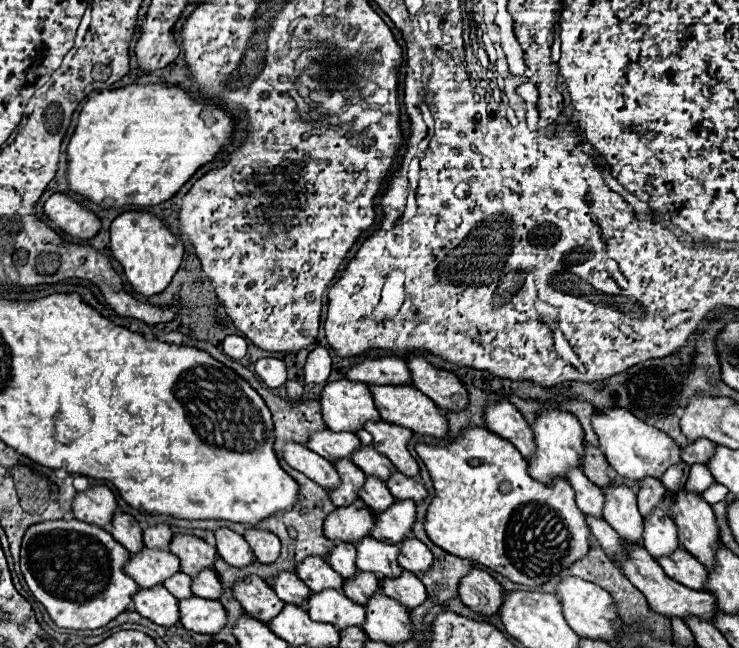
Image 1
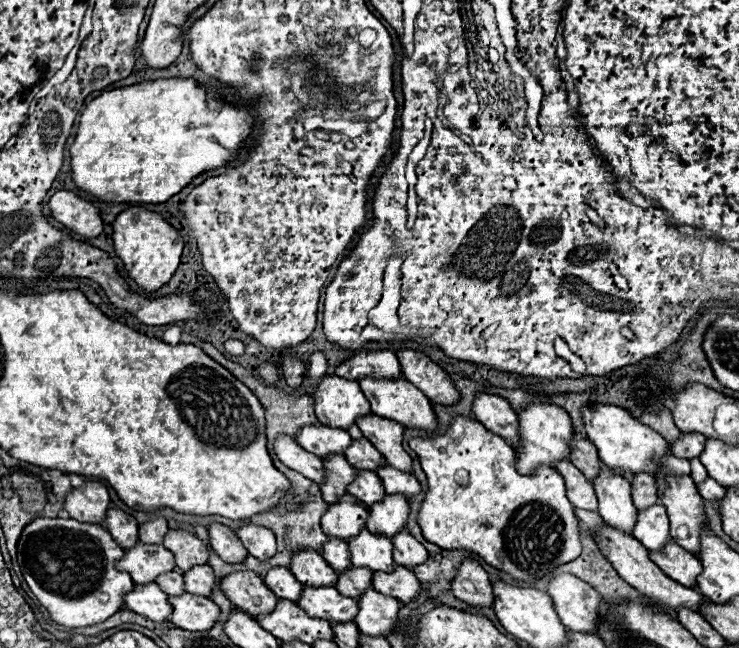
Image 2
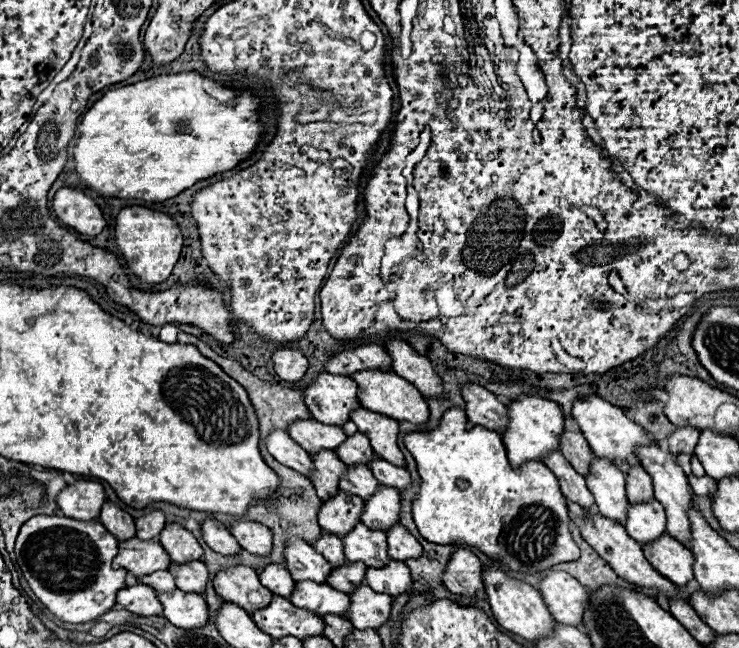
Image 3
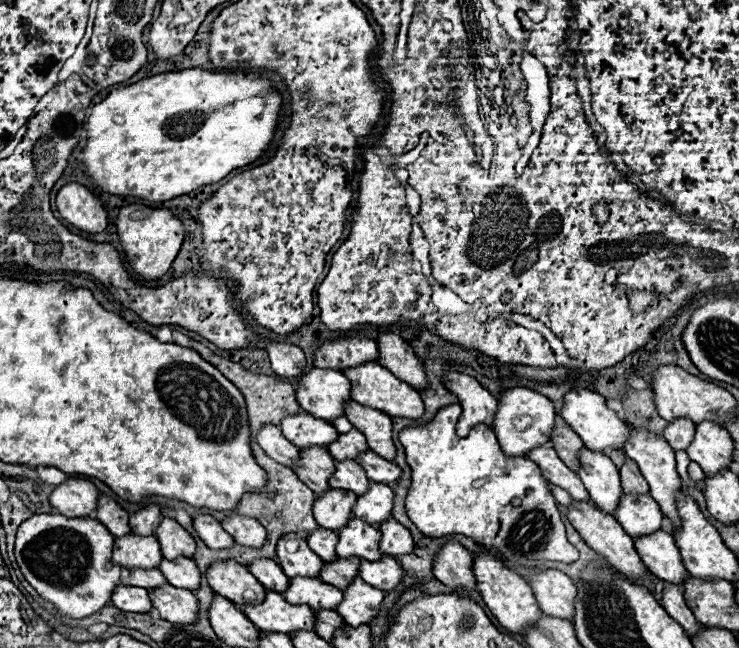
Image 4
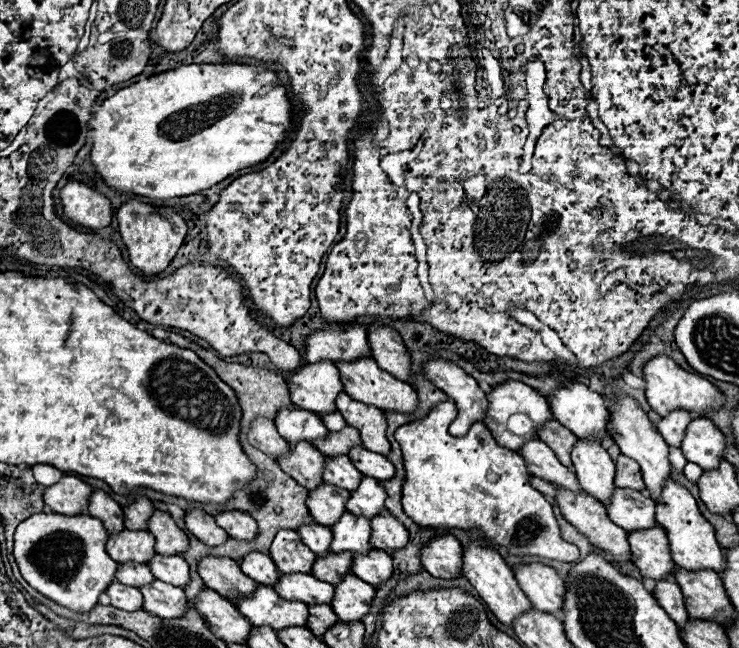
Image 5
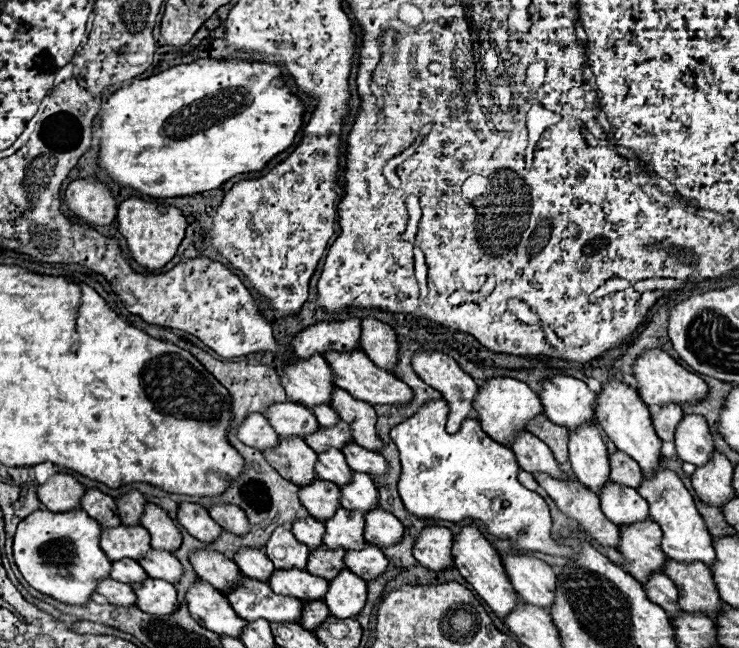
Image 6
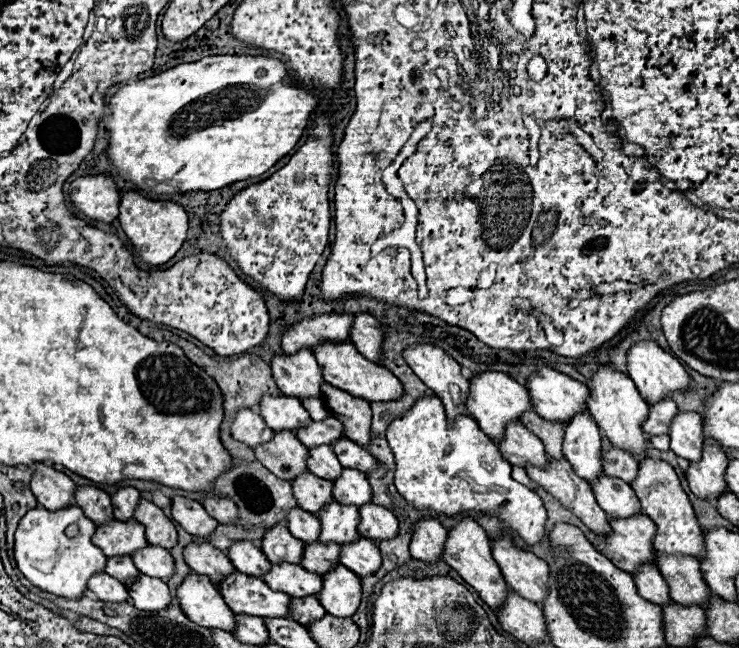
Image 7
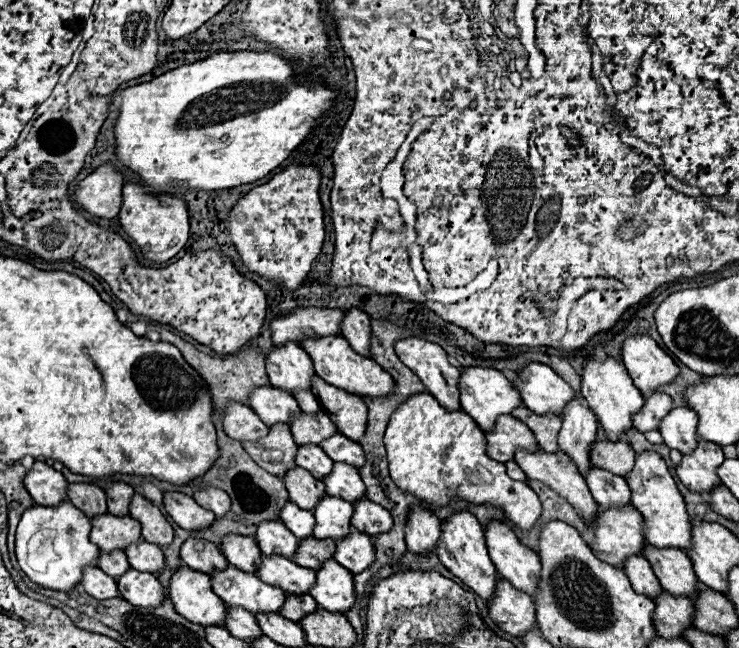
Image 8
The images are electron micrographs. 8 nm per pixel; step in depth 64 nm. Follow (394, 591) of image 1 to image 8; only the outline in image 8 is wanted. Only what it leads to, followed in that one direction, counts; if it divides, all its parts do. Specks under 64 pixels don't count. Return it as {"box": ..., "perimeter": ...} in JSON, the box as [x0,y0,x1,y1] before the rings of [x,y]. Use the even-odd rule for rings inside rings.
{"box":[334,530,374,572],"perimeter":[[[350,530],[350,536],[344,536],[342,540],[336,542],[336,552],[334,560],[342,564],[350,572],[362,572],[374,562],[374,546],[368,534],[362,534],[358,530]]]}

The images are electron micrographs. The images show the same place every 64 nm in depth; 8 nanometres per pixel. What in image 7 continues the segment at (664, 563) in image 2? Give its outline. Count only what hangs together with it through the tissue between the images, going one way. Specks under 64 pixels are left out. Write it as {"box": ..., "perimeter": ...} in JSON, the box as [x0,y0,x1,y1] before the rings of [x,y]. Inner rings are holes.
{"box":[600,514,656,572],"perimeter":[[[646,514],[630,518],[608,518],[610,532],[604,536],[600,552],[612,560],[616,568],[634,572],[640,564],[654,560],[654,532],[656,526]]]}

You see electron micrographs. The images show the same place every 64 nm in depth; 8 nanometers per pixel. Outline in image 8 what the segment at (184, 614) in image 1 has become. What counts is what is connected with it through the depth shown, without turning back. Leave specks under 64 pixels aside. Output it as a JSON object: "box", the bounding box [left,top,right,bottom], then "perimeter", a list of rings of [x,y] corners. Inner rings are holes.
{"box":[116,568,166,606],"perimeter":[[[134,568],[126,570],[122,576],[116,578],[118,592],[124,600],[128,600],[134,606],[158,606],[166,598],[164,588],[156,580],[156,576],[138,572]]]}

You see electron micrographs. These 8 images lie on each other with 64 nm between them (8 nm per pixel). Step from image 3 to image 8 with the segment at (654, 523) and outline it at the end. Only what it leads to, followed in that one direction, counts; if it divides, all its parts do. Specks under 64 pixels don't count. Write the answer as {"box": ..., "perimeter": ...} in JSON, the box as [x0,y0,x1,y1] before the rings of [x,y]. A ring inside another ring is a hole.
{"box":[584,468,630,506],"perimeter":[[[590,468],[590,472],[584,474],[584,480],[600,506],[630,506],[630,490],[624,478],[602,468]]]}

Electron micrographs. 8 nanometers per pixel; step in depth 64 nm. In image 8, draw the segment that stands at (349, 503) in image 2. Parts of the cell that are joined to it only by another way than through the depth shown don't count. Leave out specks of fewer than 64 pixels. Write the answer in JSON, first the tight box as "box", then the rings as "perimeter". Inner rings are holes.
{"box":[280,466,324,510],"perimeter":[[[298,466],[290,468],[280,478],[288,490],[290,500],[304,510],[312,510],[316,506],[316,502],[324,496],[324,484],[320,480],[316,480],[314,476],[310,476],[310,472],[306,472]]]}

